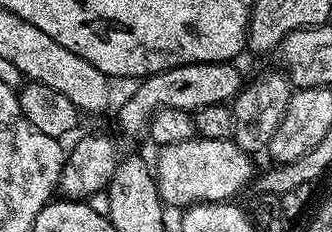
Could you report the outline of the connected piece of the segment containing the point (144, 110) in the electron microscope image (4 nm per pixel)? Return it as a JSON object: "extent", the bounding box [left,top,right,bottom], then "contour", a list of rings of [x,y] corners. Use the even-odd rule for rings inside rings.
{"extent":[120,62,242,135],"contour":[[[199,62],[147,75],[120,110],[121,128],[128,134],[143,135],[153,114],[165,106],[195,112],[210,104],[231,103],[242,89],[240,74],[234,67],[232,62]]]}

